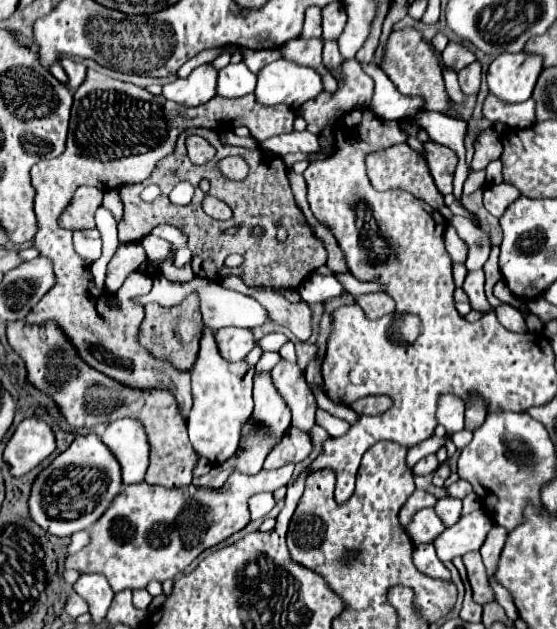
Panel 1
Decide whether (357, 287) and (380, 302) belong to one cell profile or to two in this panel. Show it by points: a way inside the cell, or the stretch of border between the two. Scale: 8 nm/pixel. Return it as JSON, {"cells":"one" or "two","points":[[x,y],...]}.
{"cells":"two","points":[[355,298],[361,296],[368,296],[372,293],[385,291]]}

